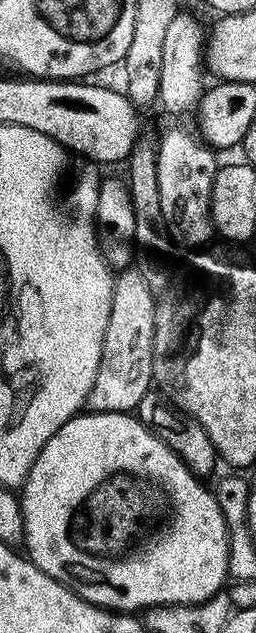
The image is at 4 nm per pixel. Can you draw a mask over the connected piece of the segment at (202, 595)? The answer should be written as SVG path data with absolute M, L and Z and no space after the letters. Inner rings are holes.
M89 412L79 413L77 416L69 418L63 426L52 436L52 440L48 440L48 444L44 444L44 448L40 452L40 456L36 456L36 460L32 464L32 468L28 472L26 481L20 487L20 501L22 504L22 515L24 516L24 547L25 553L28 555L34 565L39 566L48 576L52 576L57 582L62 582L74 593L78 594L85 602L90 602L93 606L103 606L106 610L115 612L142 612L147 607L152 606L174 606L174 605L196 605L198 603L207 602L214 598L215 595L223 589L221 587L228 582L230 572L230 533L226 527L226 521L222 515L222 509L218 503L215 491L213 489L205 490L203 479L197 478L194 473L184 464L182 457L176 452L172 452L172 448L168 448L168 444L164 444L164 440L160 440L151 427L145 422L139 420L133 413L129 414L91 414ZM94 490L94 506L82 506L82 501L89 496Z

